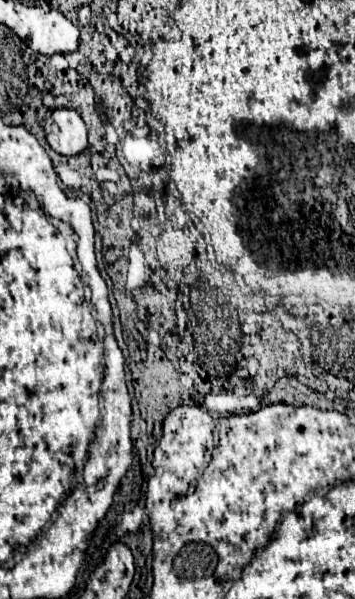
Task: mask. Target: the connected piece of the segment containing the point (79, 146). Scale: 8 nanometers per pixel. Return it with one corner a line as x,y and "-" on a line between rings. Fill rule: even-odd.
56,109
44,123
48,145
64,155
74,157
88,147
86,125
74,109

